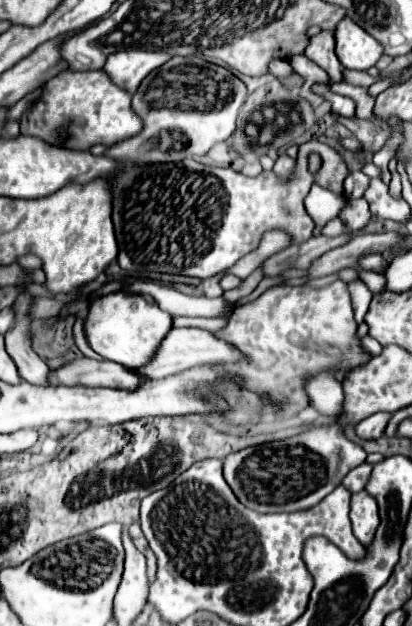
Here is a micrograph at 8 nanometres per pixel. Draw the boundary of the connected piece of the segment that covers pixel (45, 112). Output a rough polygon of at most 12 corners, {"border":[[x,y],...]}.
{"border":[[106,72],[46,82],[20,132],[68,150],[140,134]]}

